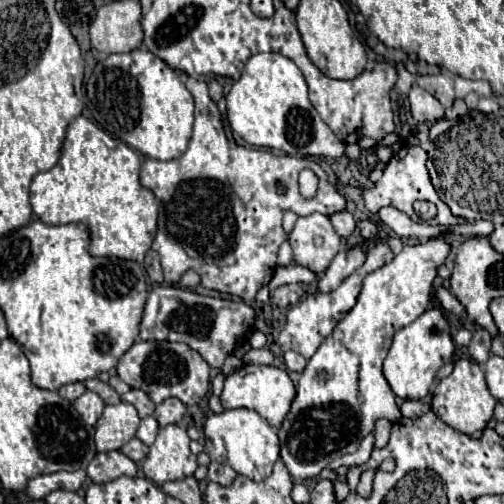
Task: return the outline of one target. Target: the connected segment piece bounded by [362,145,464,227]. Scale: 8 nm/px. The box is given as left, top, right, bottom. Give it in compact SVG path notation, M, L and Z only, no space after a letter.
M402 145L398 153L392 155L392 159L388 161L386 169L384 169L384 175L380 181L376 181L376 185L372 189L362 189L362 199L364 199L364 205L366 205L366 211L376 215L382 207L396 207L400 211L404 211L412 221L416 223L422 223L420 217L414 213L412 209L412 203L416 199L424 199L424 201L432 201L436 207L438 207L438 215L428 221L430 225L458 225L458 223L464 223L464 219L458 219L450 213L448 205L444 205L438 197L438 193L434 191L432 183L430 183L430 175L428 175L428 169L426 169L426 151L422 151L420 147L416 145Z

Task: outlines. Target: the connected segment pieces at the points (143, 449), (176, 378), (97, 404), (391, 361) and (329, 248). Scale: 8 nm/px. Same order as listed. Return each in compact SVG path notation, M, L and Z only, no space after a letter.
M134 437L134 439L130 439L130 441L128 441L120 451L122 451L124 455L128 455L130 459L140 461L140 459L144 459L144 457L148 455L150 447L148 447L148 445L144 445L144 443L140 443L140 439L138 439L138 437Z
M138 339L116 365L118 377L134 389L142 389L154 403L178 397L186 405L198 405L210 391L210 365L186 343Z
M86 391L82 397L78 397L74 401L74 407L76 411L80 413L80 417L88 423L88 425L94 425L98 421L98 417L102 415L102 409L104 409L104 401L92 393L92 391Z
M430 307L416 321L402 327L388 349L388 357L384 359L384 377L390 383L392 391L402 399L428 399L430 385L438 369L454 355L454 341L450 335L450 323L444 317L442 309Z
M322 213L298 217L288 241L294 251L294 261L316 273L328 269L342 243L330 217Z

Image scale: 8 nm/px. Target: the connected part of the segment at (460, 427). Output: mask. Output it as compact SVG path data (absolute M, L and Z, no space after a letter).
M458 359L454 363L454 371L448 377L444 377L434 387L434 393L432 393L432 411L452 429L466 433L466 435L482 431L488 425L494 413L494 405L496 405L496 399L490 395L486 387L484 373L480 365L472 359Z

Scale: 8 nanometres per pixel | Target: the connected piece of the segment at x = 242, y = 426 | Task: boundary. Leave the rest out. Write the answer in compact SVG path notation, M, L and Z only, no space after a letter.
M242 407L210 415L204 423L204 435L206 435L204 451L210 455L212 461L226 463L238 475L250 477L252 481L266 479L272 473L272 467L280 455L276 431L268 425L266 419L256 415L256 411L248 411Z

